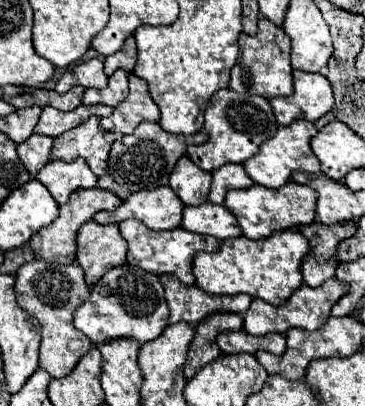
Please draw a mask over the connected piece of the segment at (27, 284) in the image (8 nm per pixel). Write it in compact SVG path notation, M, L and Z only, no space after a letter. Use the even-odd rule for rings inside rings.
M34 258L32 262L24 262L18 272L16 272L16 300L18 306L24 308L28 314L32 314L42 328L42 344L40 344L40 366L52 376L52 378L62 378L68 372L74 370L76 362L88 354L92 342L74 328L74 310L84 304L90 298L90 288L84 282L84 270L78 264L50 264L44 260Z

